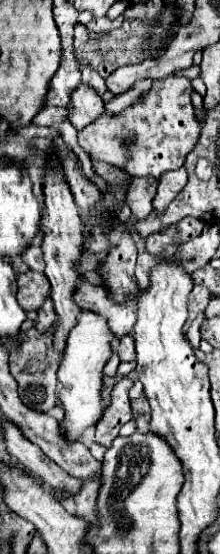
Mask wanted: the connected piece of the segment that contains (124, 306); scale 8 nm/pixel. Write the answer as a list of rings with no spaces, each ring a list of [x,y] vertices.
[[[82,281],[76,289],[76,303],[82,307],[82,309],[88,309],[88,311],[94,311],[102,317],[106,317],[112,333],[116,337],[124,337],[124,335],[130,335],[136,321],[138,321],[138,301],[142,297],[144,289],[138,289],[136,293],[130,293],[124,297],[124,301],[116,301],[112,291],[106,287],[106,285],[94,285],[94,283],[88,283],[88,281]]]

